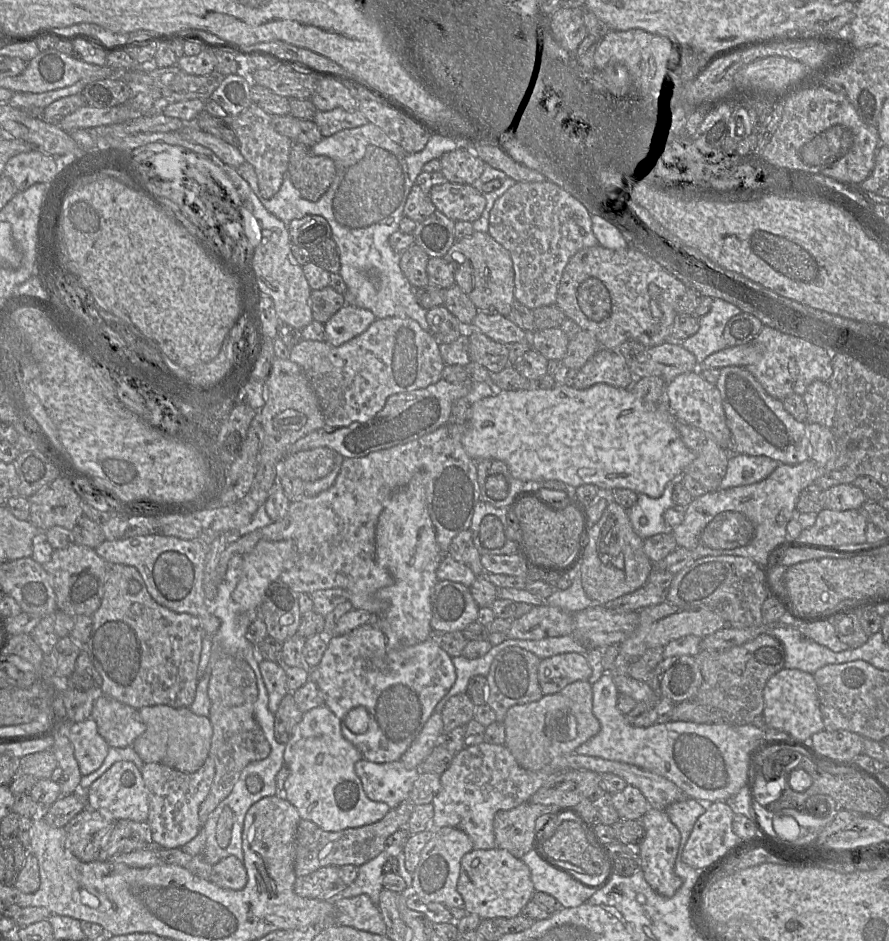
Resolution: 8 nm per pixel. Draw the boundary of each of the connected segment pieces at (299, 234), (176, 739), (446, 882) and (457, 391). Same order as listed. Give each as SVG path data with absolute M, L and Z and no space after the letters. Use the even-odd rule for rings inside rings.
M306 215L303 218L294 219L287 228L292 244L307 249L331 238L329 223L319 215Z
M167 705L139 709L146 730L131 745L144 763L159 763L185 773L198 771L209 756L212 724L209 717L198 716L188 707Z
M454 827L435 829L430 841L421 852L420 861L412 879L412 892L425 901L439 902L447 908L462 908L464 901L457 891L462 857L474 849L472 840L462 830Z
M441 378L426 388L391 395L384 407L370 420L355 422L349 426L329 427L312 431L291 444L286 455L318 447L327 447L345 458L364 457L369 453L405 444L431 433L451 420L452 404L464 398L472 382L451 383Z

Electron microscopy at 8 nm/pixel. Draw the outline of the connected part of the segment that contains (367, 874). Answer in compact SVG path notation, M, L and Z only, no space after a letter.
M404 846L386 847L378 856L359 866L356 880L338 896L340 898L352 898L366 894L373 904L378 906L380 893L383 890L383 865L390 857L397 857L402 849L404 850Z

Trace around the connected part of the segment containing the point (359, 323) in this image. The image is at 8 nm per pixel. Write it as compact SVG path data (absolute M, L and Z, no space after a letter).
M345 304L324 323L325 341L340 346L366 331L375 319L370 310Z

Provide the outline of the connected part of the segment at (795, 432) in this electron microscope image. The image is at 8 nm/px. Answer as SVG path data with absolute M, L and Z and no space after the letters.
M746 367L721 368L715 385L721 394L727 426L731 432L730 454L767 456L788 465L799 464L810 459L806 423L797 421L789 414L782 401L770 396Z

